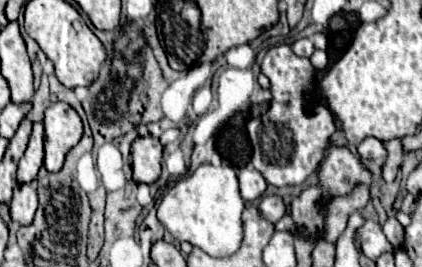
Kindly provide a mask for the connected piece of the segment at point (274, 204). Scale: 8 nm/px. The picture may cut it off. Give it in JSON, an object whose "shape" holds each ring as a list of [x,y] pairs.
{"shape":[[[266,196],[266,198],[262,198],[260,208],[262,208],[262,216],[266,216],[268,220],[274,220],[274,222],[278,222],[286,214],[286,204],[284,204],[282,196]]]}

